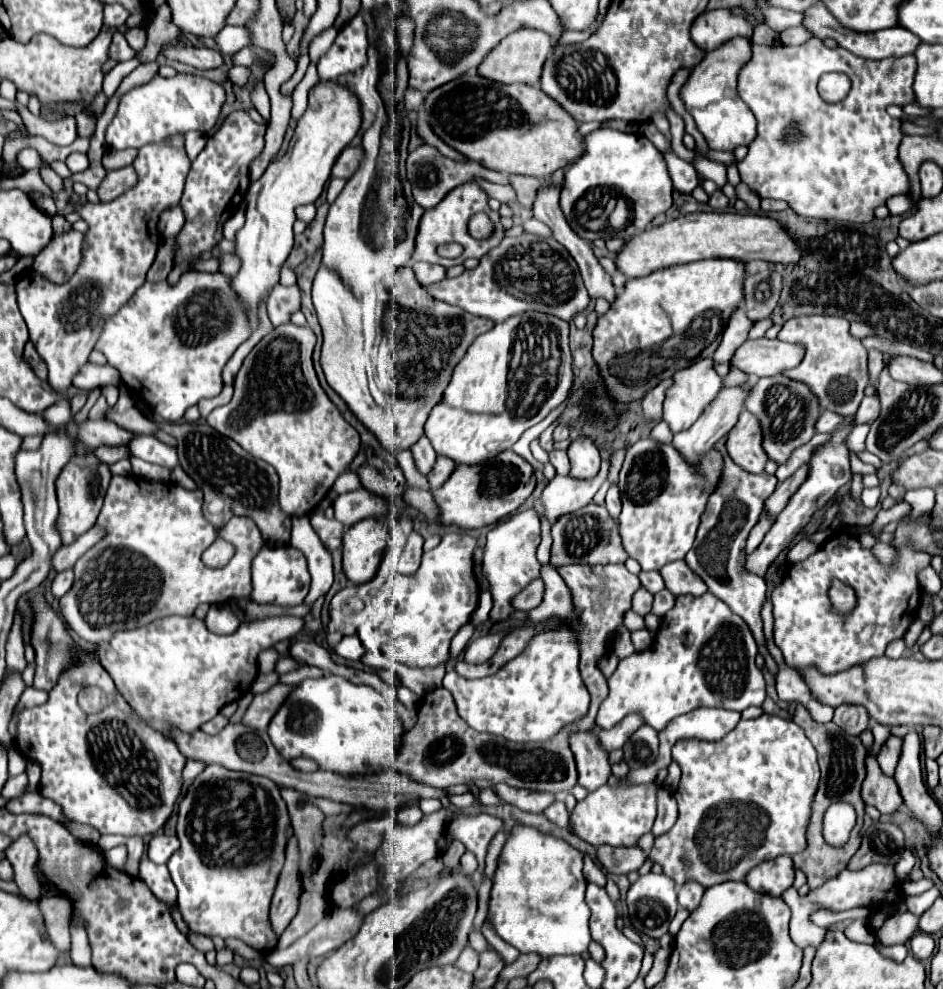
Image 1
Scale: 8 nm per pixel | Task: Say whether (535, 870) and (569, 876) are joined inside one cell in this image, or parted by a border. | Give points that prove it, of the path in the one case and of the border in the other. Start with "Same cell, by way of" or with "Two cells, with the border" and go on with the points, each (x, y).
Same cell, by way of (554, 866)

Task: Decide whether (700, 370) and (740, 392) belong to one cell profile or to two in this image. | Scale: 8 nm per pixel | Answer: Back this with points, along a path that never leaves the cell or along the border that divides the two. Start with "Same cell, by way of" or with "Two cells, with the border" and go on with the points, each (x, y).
Two cells, with the border (674, 434), (684, 431), (693, 425), (701, 416), (701, 413), (704, 413), (705, 407), (708, 407), (711, 401), (715, 399), (723, 385)

